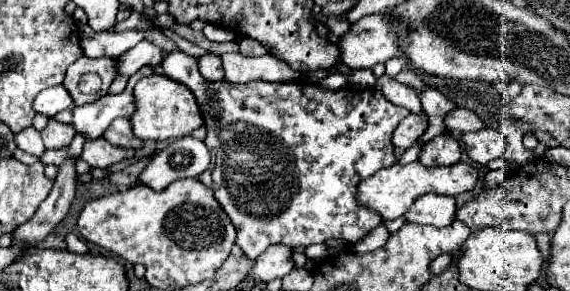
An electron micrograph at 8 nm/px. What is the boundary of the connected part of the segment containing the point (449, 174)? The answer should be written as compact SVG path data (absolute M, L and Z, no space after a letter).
M419 161L409 163L409 165L395 163L383 171L377 171L375 175L363 179L363 183L359 183L359 201L365 207L379 211L383 221L389 221L389 219L401 217L413 205L413 201L425 193L457 197L465 191L471 191L477 185L477 181L479 181L479 169L469 163L461 163L461 161L455 165L449 165L449 167L425 167Z

